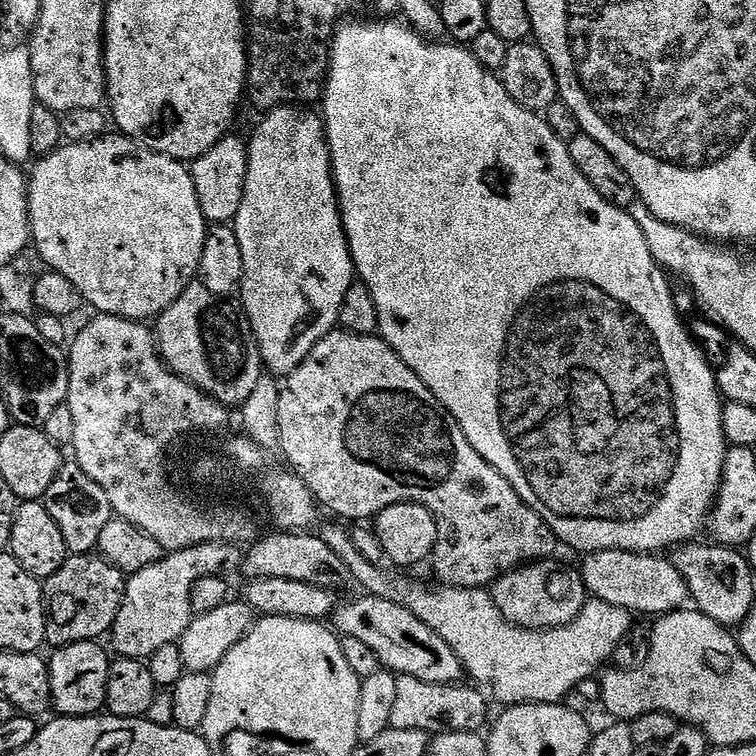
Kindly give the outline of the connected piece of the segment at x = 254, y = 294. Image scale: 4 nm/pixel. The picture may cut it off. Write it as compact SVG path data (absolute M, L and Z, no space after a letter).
M308 106L293 107L291 109L293 121L287 116L289 114L287 111L276 110L265 115L260 123L255 125L253 132L256 133L253 134L252 140L247 141L248 169L244 197L234 221L238 246L242 246L242 266L244 267L244 281L238 293L238 300L254 330L254 338L258 342L263 367L277 378L291 374L308 357L310 350L314 350L318 341L337 327L344 299L354 282L352 252L348 248L348 237L344 235L344 221L340 219L340 201L336 194L336 182L332 178L332 155L328 149L328 135L324 133L324 118L319 111L311 112L312 110Z

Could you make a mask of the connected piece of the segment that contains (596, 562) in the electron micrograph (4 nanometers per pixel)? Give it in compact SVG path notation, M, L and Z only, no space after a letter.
M602 550L587 553L583 560L584 591L593 600L610 602L610 606L618 606L633 614L641 612L651 618L659 618L668 612L679 612L689 603L689 592L682 574L675 569L671 559L663 555Z

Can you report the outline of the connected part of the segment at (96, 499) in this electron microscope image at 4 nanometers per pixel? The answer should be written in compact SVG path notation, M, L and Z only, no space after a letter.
M68 462L61 467L60 473L50 482L46 494L42 498L46 510L50 510L50 518L58 522L58 530L62 530L62 538L66 542L69 553L88 554L96 548L98 538L102 538L102 530L106 522L114 518L110 498L106 498L106 490L86 474L74 462Z

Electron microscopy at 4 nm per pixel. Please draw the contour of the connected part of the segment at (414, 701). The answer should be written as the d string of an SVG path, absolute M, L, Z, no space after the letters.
M397 675L390 725L398 730L422 730L429 734L454 730L480 732L483 724L489 723L487 703L489 704L489 701L479 687L469 686L464 682L427 684L418 678Z

